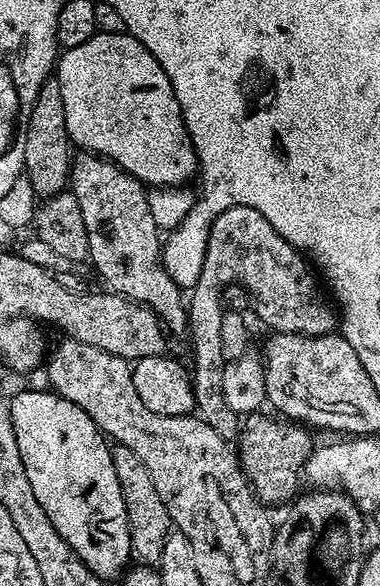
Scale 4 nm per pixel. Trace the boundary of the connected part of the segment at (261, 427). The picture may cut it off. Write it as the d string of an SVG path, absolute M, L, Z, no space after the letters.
M255 413L245 416L236 440L236 454L251 484L266 483L264 499L267 504L289 504L299 494L298 482L303 482L306 462L316 443L315 440L310 440L311 432L305 426L275 417L273 414L266 414Z

